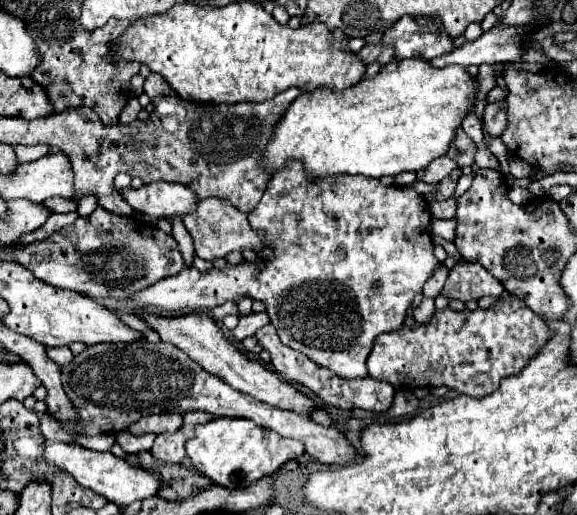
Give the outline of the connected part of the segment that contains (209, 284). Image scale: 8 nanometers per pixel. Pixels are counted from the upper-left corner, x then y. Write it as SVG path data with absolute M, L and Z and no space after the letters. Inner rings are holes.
M289 162L283 172L269 180L261 202L249 212L249 224L255 230L263 230L267 234L267 246L275 250L271 260L263 260L261 264L229 264L225 270L213 268L209 272L199 272L197 268L187 266L179 274L163 278L133 294L131 300L151 314L163 316L179 310L185 310L187 314L205 312L227 300L237 302L241 296L251 296L253 300L267 304L267 314L283 344L333 370L341 378L363 378L367 376L365 360L375 338L403 326L407 308L439 264L433 254L429 222L431 212L427 200L411 188L383 186L379 180L361 176L309 180L299 162ZM375 282L379 284L379 290L371 290Z

